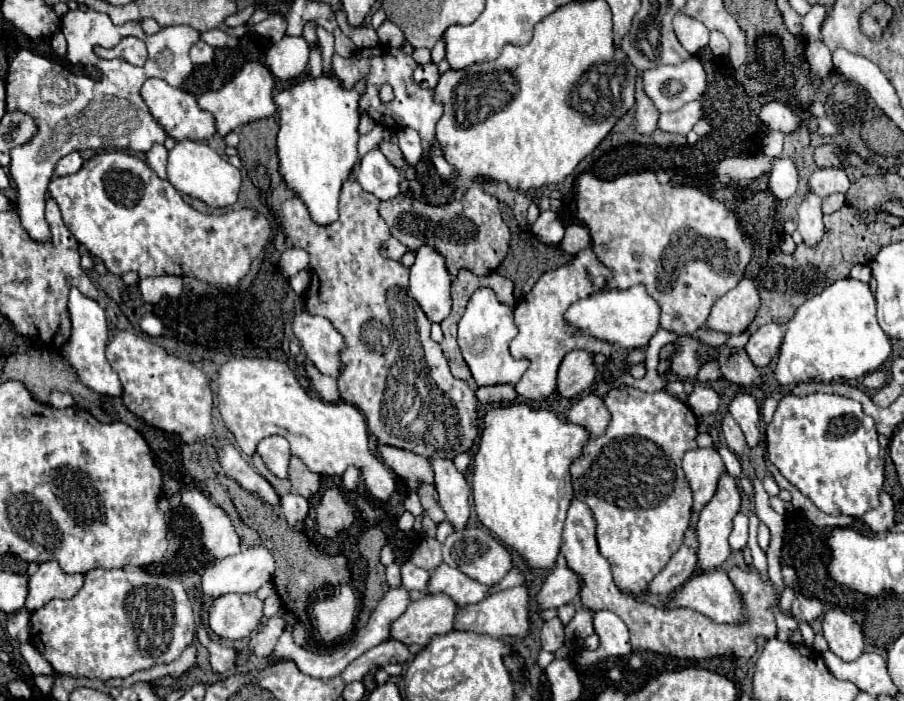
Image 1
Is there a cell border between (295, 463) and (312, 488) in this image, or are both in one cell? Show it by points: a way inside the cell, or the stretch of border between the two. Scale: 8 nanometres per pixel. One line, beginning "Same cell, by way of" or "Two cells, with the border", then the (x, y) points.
Same cell, by way of (302, 477)

